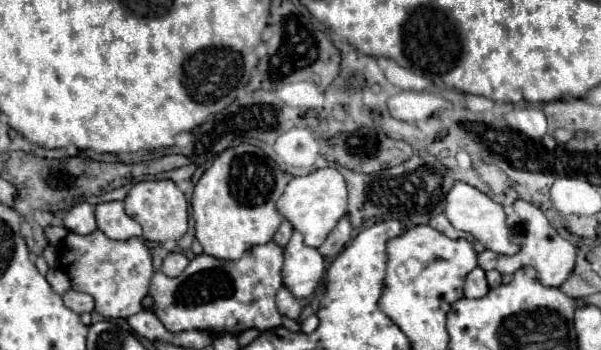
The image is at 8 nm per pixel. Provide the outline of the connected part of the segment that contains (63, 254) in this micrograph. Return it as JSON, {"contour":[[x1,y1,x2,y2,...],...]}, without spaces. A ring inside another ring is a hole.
{"contour":[[100,229,88,235,68,233,60,253,58,267,68,275,72,289,80,293,88,293,96,301,96,311,106,319,126,319,144,309,142,299,148,293,152,269,150,249,142,243,142,239,132,237,128,241,112,241,100,233]]}

